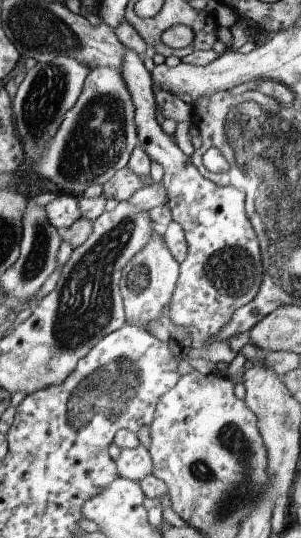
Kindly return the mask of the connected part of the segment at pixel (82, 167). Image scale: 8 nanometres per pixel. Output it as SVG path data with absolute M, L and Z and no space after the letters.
M97 67L85 79L77 102L63 117L41 161L27 166L38 180L55 184L60 195L78 197L92 185L104 185L124 169L138 143L134 104L124 78L113 67Z

